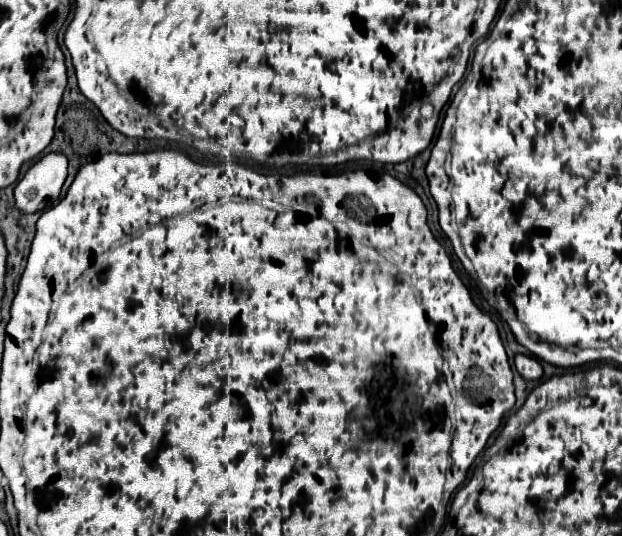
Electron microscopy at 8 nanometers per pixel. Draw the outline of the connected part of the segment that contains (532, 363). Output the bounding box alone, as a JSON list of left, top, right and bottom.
[514,354,542,380]

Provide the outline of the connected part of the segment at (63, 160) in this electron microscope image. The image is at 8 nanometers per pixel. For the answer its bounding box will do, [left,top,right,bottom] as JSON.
[14,152,68,214]

